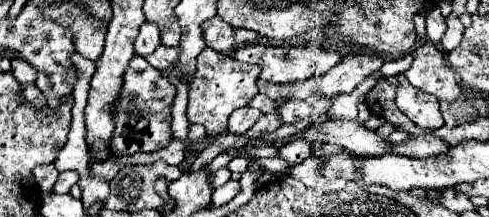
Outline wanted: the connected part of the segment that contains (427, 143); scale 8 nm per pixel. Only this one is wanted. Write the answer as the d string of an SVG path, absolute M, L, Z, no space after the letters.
M424 134L424 136L412 136L402 144L394 144L392 152L424 160L430 156L440 156L440 152L450 152L450 144L444 144L444 140L436 138L434 134Z

